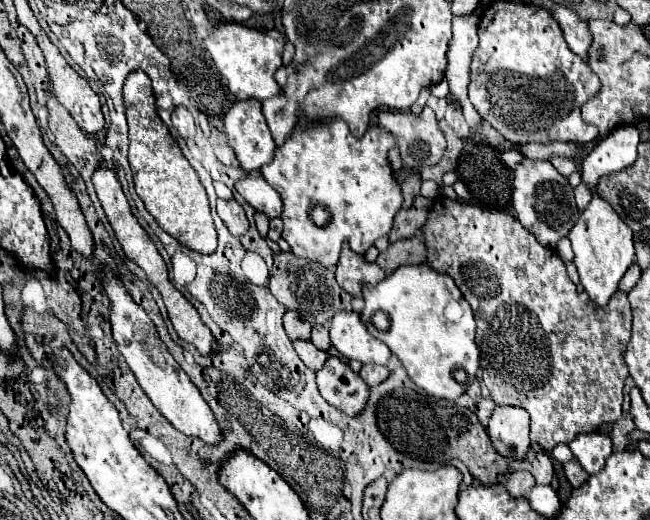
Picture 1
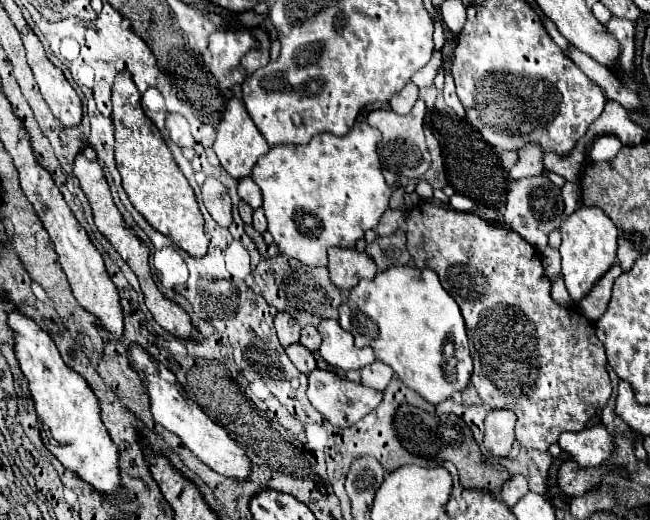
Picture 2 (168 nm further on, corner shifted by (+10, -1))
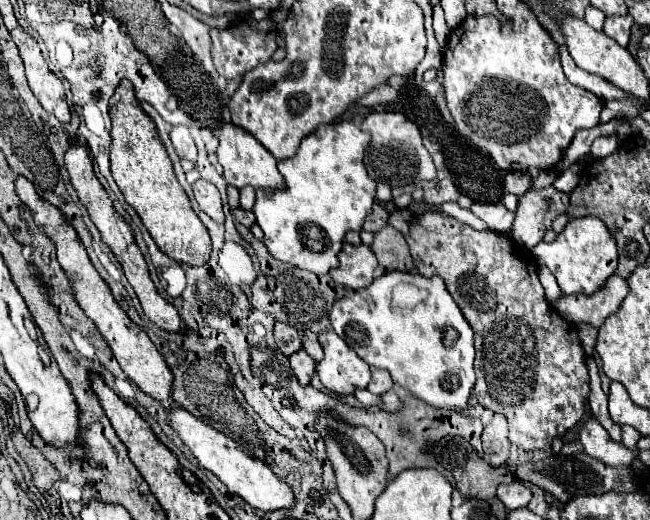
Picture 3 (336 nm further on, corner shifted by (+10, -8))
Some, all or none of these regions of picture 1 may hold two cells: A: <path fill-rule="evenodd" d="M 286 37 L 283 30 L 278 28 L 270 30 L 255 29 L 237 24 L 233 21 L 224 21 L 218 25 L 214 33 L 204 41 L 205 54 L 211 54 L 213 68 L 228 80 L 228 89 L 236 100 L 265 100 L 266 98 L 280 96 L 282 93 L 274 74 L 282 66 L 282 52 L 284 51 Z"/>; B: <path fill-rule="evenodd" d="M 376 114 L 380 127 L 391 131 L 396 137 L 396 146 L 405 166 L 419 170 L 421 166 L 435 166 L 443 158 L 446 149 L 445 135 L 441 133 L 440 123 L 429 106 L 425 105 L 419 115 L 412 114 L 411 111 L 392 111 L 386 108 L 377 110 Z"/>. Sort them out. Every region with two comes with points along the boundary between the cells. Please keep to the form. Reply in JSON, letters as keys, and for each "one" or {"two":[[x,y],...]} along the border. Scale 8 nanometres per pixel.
{"A":"one","B":"one"}

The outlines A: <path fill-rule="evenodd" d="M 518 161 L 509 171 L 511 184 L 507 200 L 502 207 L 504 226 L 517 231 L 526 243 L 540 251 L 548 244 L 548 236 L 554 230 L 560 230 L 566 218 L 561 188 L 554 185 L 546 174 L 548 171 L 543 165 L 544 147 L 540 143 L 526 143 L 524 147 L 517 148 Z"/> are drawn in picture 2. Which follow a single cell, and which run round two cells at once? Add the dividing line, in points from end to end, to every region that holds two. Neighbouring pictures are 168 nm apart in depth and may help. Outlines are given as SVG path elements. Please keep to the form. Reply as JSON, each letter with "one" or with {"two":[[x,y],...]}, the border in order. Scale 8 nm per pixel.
{"A":{"two":[[545,176],[542,174],[531,175],[512,180]]}}

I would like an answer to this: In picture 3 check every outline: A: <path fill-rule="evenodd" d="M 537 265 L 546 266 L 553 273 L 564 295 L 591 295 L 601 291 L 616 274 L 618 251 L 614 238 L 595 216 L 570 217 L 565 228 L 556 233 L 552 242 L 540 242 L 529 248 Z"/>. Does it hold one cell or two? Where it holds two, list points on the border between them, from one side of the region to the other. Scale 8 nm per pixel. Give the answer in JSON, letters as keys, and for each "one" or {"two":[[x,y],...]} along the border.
{"A":"one"}

